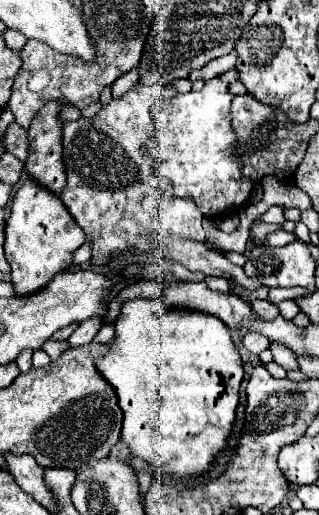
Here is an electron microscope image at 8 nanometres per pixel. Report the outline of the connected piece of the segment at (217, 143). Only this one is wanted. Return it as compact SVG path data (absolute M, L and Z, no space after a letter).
M214 77L200 91L156 103L152 109L154 131L144 149L154 161L154 173L172 183L174 197L190 197L204 217L218 217L244 207L254 189L252 179L242 173L240 157L234 153L238 143L230 115L232 99L228 83Z

